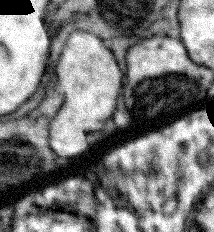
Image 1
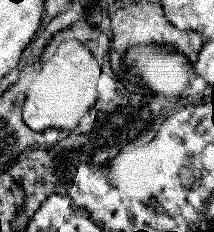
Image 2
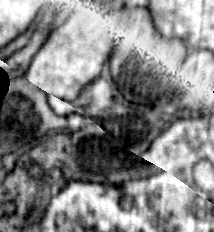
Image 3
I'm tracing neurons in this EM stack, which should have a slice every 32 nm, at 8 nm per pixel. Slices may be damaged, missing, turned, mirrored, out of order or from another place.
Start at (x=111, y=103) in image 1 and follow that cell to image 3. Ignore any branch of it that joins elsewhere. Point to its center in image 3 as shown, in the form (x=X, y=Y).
(x=75, y=54)

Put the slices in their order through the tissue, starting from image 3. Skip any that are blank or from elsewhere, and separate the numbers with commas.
3, 2, 1

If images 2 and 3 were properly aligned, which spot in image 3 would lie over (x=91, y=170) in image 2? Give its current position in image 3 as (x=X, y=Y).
(x=105, y=190)

